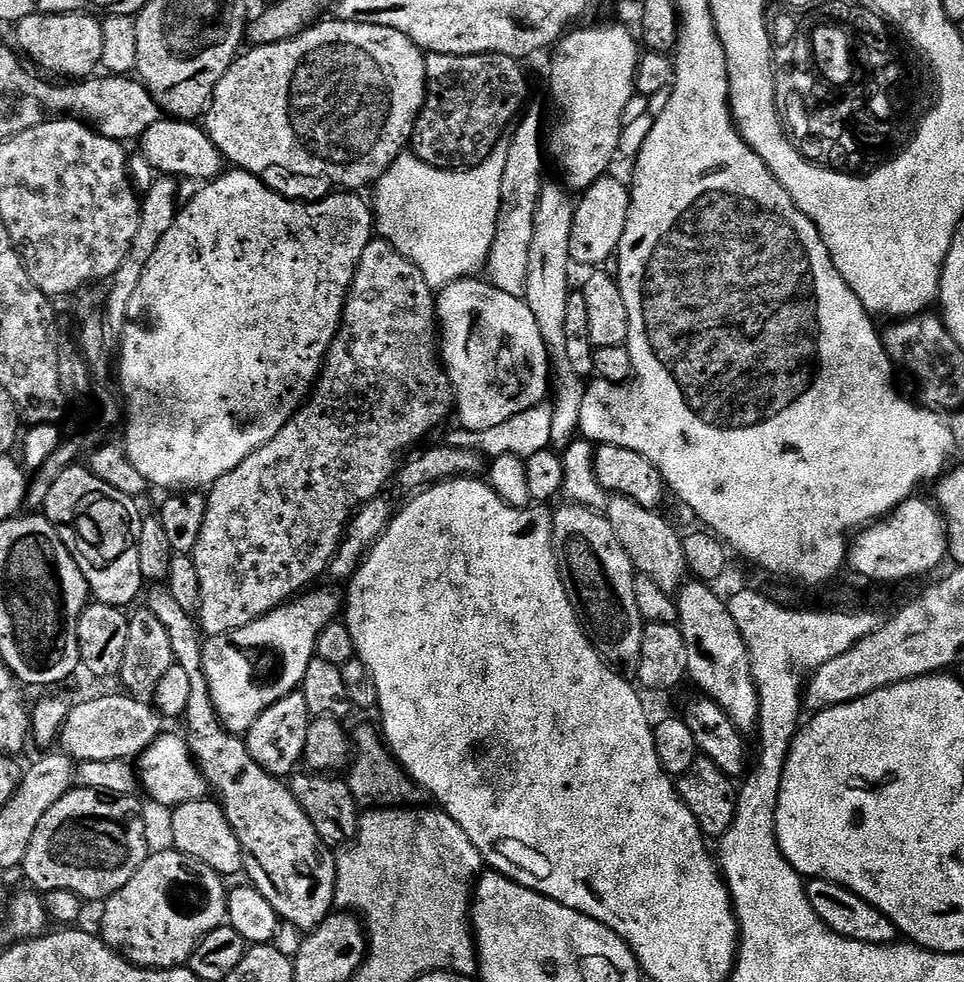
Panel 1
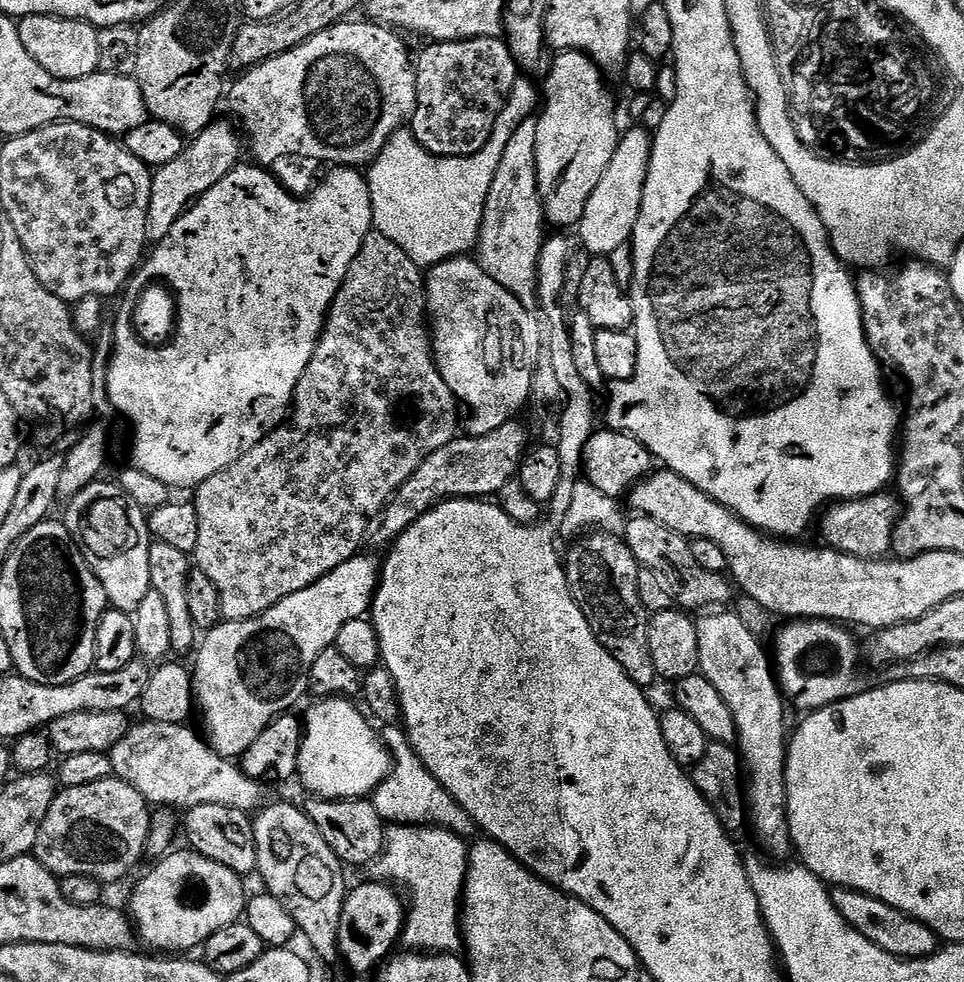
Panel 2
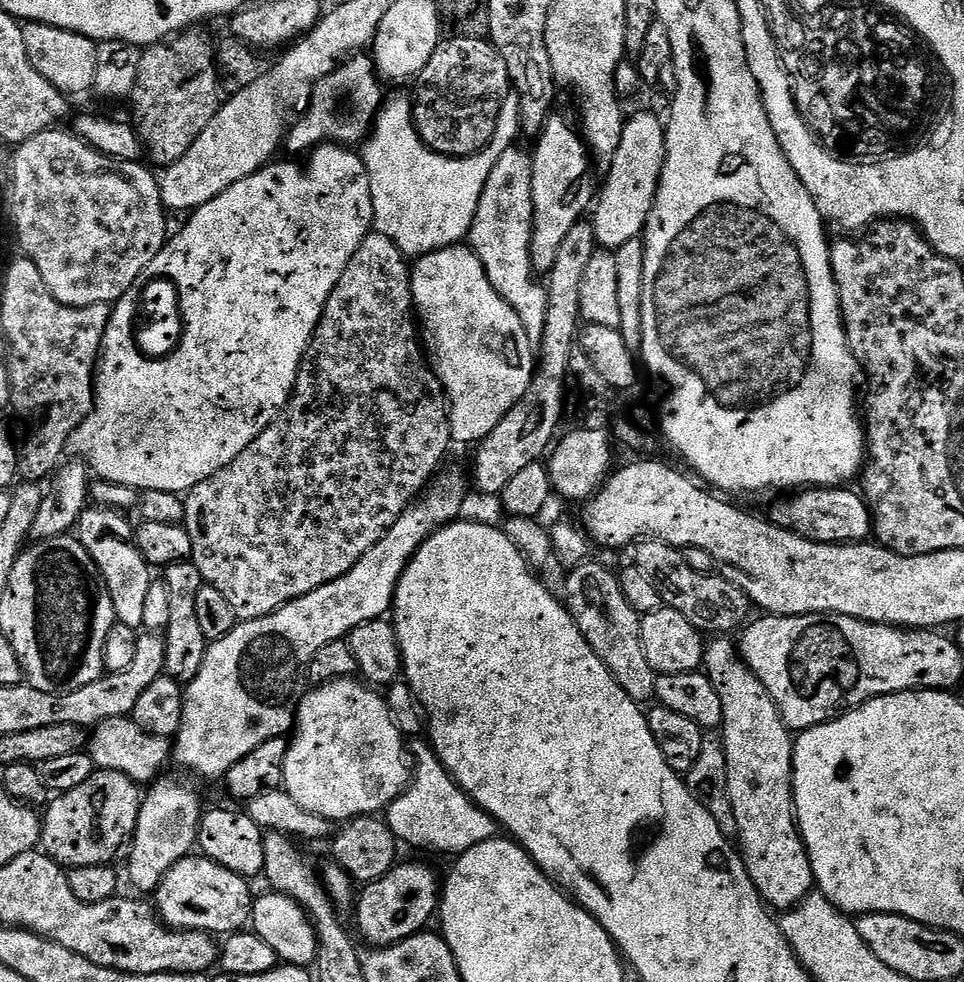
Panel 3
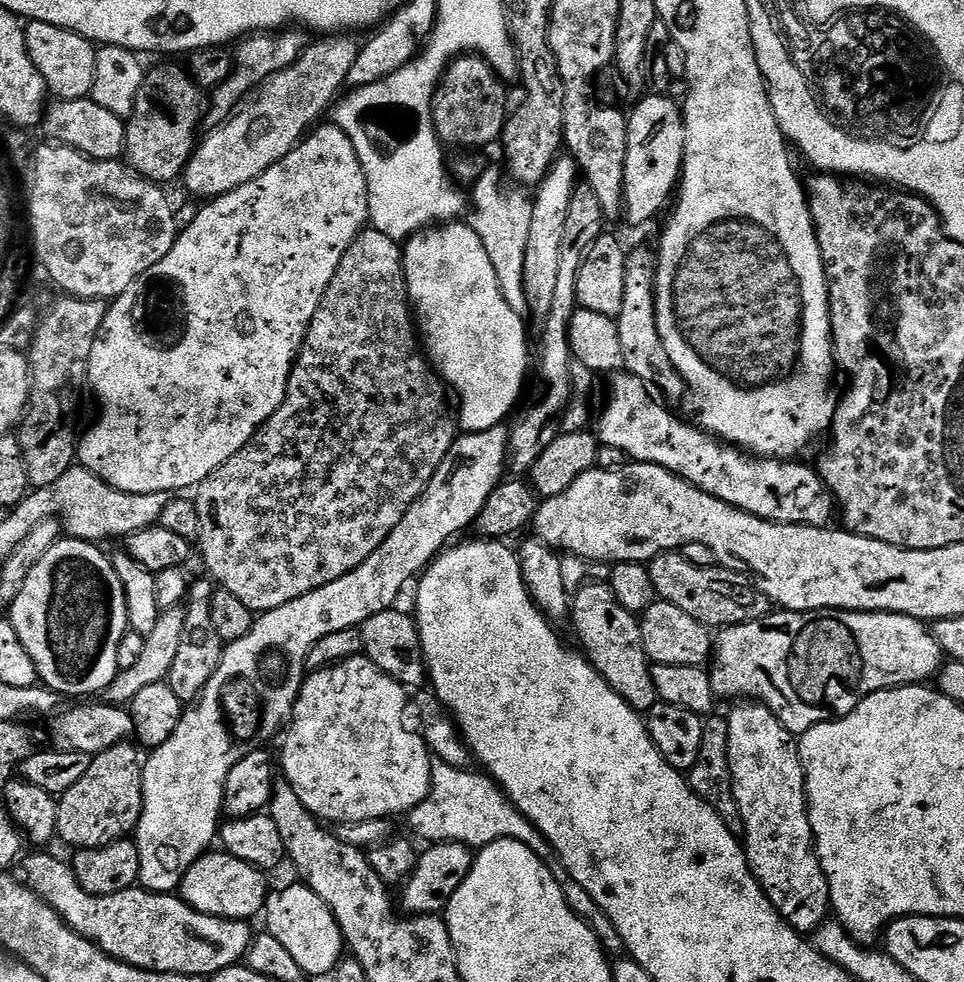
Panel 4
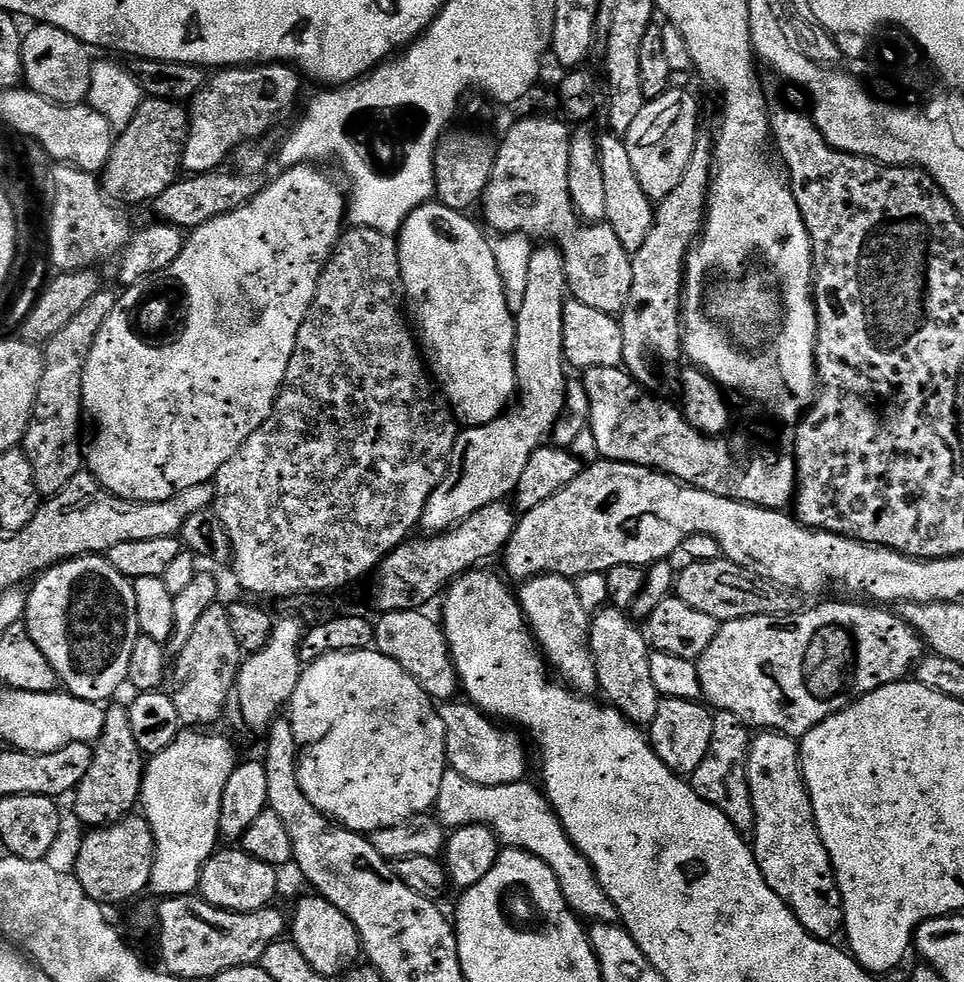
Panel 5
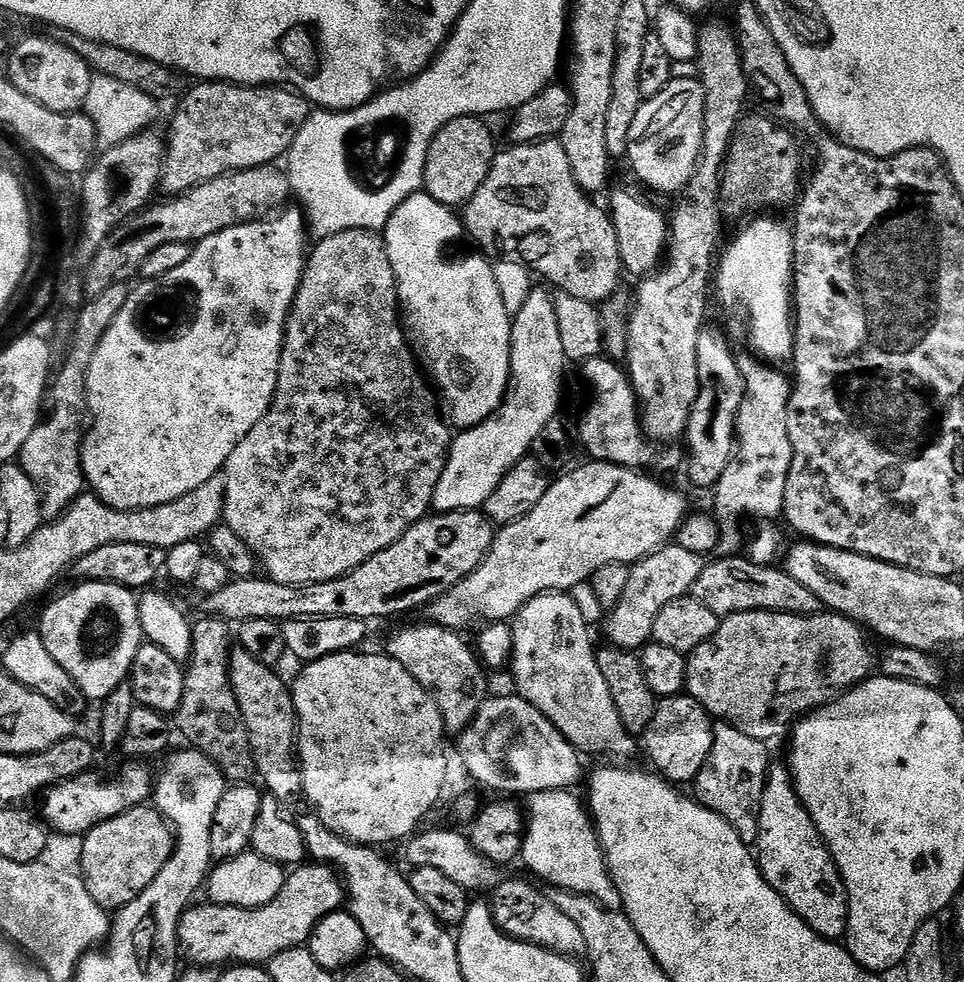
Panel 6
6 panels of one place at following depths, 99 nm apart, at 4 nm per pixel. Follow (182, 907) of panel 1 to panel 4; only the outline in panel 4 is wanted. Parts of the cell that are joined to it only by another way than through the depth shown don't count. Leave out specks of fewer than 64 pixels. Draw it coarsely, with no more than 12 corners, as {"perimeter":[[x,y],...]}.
{"perimeter":[[223,850],[194,862],[178,892],[202,914],[251,921],[265,873]]}

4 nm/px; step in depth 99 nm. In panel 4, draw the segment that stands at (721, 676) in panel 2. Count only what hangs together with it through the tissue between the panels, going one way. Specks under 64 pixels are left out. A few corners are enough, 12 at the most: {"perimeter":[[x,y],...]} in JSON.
{"perimeter":[[759,702],[727,713],[742,843],[796,932],[832,899],[797,737]]}

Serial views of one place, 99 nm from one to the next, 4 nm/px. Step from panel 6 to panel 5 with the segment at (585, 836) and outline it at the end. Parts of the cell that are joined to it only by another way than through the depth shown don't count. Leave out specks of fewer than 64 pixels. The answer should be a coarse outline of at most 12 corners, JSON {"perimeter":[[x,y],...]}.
{"perimeter":[[445,771],[434,815],[484,824],[554,870],[568,907],[620,915],[539,787],[480,786]]}

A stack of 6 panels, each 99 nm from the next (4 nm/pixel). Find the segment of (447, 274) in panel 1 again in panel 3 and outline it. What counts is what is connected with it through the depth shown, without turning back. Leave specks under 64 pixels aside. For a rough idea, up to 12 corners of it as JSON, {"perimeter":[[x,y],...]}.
{"perimeter":[[385,99],[362,155],[375,231],[419,258],[467,237],[522,133],[505,110],[473,156],[422,142]]}

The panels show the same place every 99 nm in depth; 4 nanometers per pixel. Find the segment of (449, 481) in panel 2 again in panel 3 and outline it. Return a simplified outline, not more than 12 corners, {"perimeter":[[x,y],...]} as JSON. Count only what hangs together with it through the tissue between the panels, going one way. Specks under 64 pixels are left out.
{"perimeter":[[582,219],[546,274],[546,330],[523,398],[474,448],[499,497],[561,431],[597,251]]}

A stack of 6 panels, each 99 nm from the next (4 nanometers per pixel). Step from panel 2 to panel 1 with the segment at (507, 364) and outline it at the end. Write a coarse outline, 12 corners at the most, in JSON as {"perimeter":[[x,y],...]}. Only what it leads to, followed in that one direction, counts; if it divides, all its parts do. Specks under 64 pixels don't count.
{"perimeter":[[439,289],[438,355],[461,429],[546,400],[548,347],[523,298]]}

